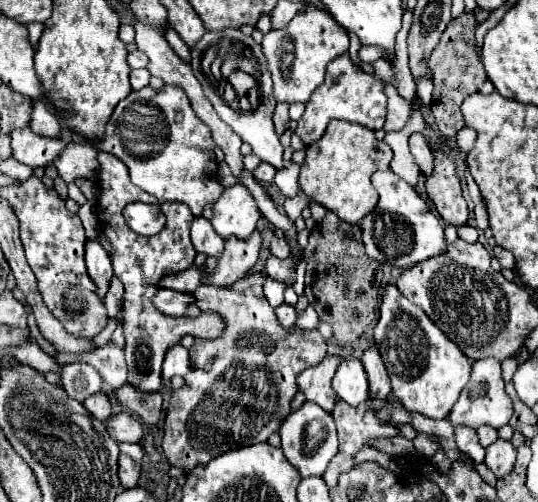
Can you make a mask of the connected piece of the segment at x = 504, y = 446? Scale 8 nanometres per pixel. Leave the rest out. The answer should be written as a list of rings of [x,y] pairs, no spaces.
[[[495,440],[489,448],[487,448],[487,454],[485,454],[485,466],[497,476],[497,478],[503,478],[511,472],[515,464],[515,446],[507,440]]]

